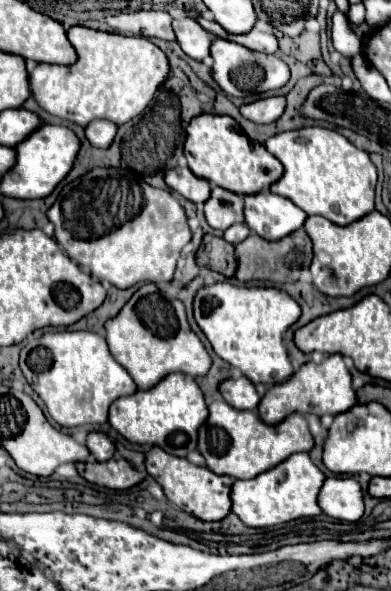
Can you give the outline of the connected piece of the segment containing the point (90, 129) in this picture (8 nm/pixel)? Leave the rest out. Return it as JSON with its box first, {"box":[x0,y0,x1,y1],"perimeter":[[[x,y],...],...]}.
{"box":[86,120,118,148],"perimeter":[[[94,120],[86,126],[86,138],[96,148],[108,148],[118,132],[118,126],[110,120]]]}

